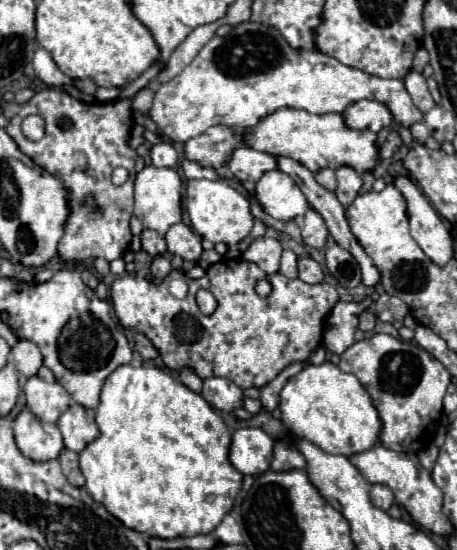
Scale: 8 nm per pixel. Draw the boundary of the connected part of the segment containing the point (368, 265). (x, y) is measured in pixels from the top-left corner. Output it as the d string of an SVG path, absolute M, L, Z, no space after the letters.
M357 242L352 244L350 252L360 269L362 277L361 282L363 282L365 286L375 286L380 280L380 272L375 268L373 260L369 258L365 250L363 250Z

